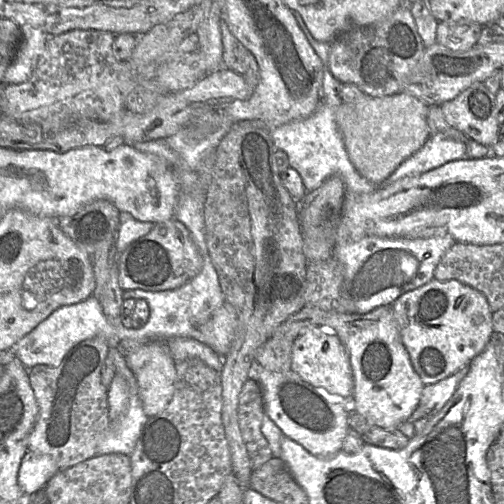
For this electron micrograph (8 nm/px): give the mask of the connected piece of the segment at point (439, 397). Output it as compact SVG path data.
M469 363L439 382L425 385L419 405L412 414L410 421L415 422L423 416L432 417L438 413L453 396L468 371Z

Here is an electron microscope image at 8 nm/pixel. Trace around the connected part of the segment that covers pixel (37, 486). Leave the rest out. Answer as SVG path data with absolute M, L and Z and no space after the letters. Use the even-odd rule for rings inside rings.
M28 451L20 464L18 484L26 496L43 489L47 482L59 472L53 457Z

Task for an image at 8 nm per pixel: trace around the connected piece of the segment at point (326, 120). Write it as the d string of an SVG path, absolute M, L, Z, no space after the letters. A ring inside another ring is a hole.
M321 103L310 116L274 127L272 133L274 146L288 155L290 167L300 174L307 192L316 190L331 176L339 176L348 194L372 193L383 184L373 184L366 180L350 161L336 123L337 108Z

